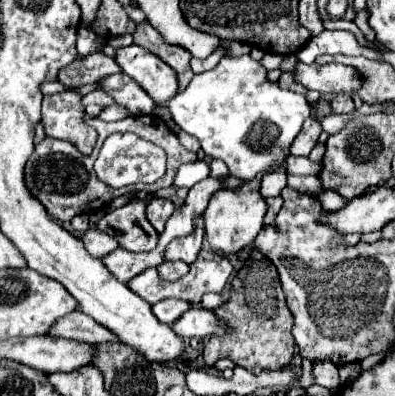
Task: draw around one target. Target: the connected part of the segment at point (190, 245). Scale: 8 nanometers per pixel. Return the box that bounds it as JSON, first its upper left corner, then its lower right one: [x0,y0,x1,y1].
[165,217,203,263]

